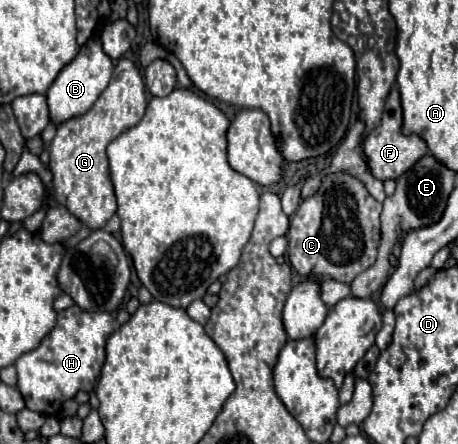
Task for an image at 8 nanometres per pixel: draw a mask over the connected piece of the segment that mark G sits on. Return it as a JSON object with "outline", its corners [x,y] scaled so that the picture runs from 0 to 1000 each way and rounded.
{"outline":[[[262,128],[249,151],[240,191],[223,205],[214,227],[170,264],[157,264],[127,282],[122,309],[114,313],[109,340],[109,385],[118,394],[118,448],[140,462],[157,484],[166,484],[197,516],[223,516],[231,498],[253,480],[253,444],[240,408],[231,331],[262,300],[293,286],[319,245],[319,196],[301,151]]]}

